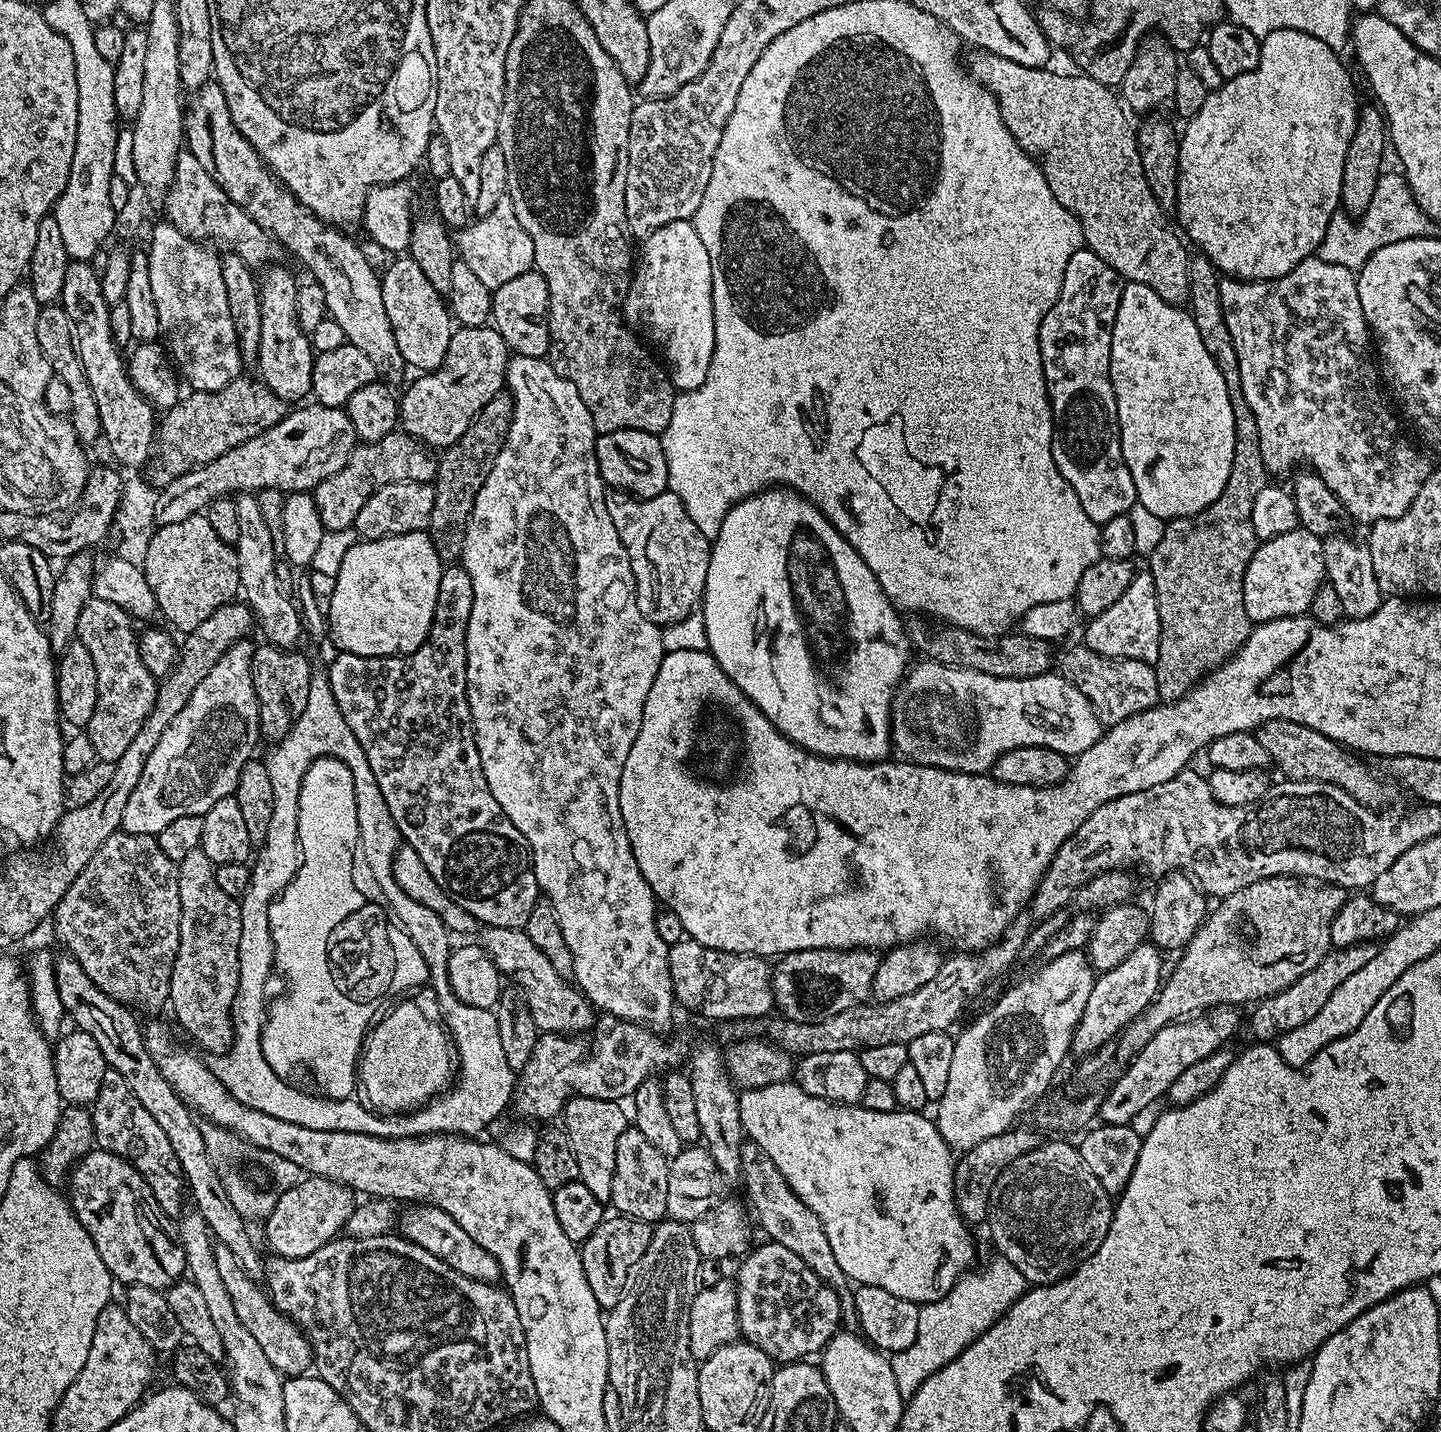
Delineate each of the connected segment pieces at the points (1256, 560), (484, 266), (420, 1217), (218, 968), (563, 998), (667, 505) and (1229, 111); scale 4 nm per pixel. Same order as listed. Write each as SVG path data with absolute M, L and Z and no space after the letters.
M1298 527L1278 538L1263 541L1250 558L1244 575L1244 605L1253 625L1283 616L1303 616L1311 609L1314 594L1325 583L1324 540Z
M508 195L503 196L490 214L473 219L467 228L459 229L454 236L454 247L459 259L464 260L466 266L474 270L474 275L493 290L534 268L534 242L530 242L530 234L522 230L522 222L518 222L514 202L510 202Z
M412 1202L405 1208L408 1209L405 1212L403 1209L398 1216L398 1232L405 1240L422 1246L422 1250L446 1262L454 1270L458 1270L458 1274L466 1274L466 1278L474 1278L487 1284L496 1284L501 1279L496 1259L482 1250L482 1246L478 1246L478 1242L474 1242L474 1238L470 1238L470 1234L466 1234L466 1230L462 1230L462 1226L458 1226L458 1222L450 1218L450 1214L446 1214L446 1210L423 1202Z
M200 848L194 850L194 854L186 854L178 866L178 898L180 945L174 958L174 970L170 974L170 1009L176 1015L177 1022L201 1044L199 1047L219 1058L227 1053L236 1038L236 1029L232 1026L232 1007L238 994L240 977L240 901L230 898L230 894L219 888L216 865L206 858Z
M485 927L479 933L478 940L486 954L490 954L494 966L498 966L501 977L508 979L509 976L512 979L509 981L524 993L530 1014L534 1014L534 1022L540 1032L584 1034L589 1031L587 1028L591 1026L594 1015L592 1003L569 977L554 970L546 954L542 954L542 950L530 942L523 928Z
M672 491L653 500L639 498L609 499L608 513L630 554L636 579L638 610L650 622L669 626L697 611L704 599L706 570L710 566L712 545L709 537L694 526L686 506Z
M1276 29L1261 39L1258 66L1246 74L1238 74L1233 80L1225 80L1219 88L1211 89L1202 105L1202 110L1194 114L1183 125L1180 136L1180 153L1176 163L1176 207L1175 219L1180 219L1179 227L1189 241L1197 244L1199 251L1216 267L1217 272L1238 280L1277 280L1279 276L1290 274L1298 262L1308 259L1330 226L1330 218L1340 208L1342 190L1342 166L1346 162L1346 150L1350 150L1350 138L1356 129L1356 88L1348 68L1339 60L1338 52L1324 45L1318 38L1296 29Z

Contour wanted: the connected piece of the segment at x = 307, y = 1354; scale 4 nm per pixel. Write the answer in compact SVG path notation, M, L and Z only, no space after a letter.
M216 1244L216 1261L218 1262L218 1274L234 1301L234 1311L242 1321L242 1326L254 1334L258 1346L266 1353L266 1358L285 1378L303 1376L313 1367L314 1355L312 1353L312 1342L304 1334L303 1328L287 1316L285 1312L279 1312L272 1304L272 1298L263 1287L256 1285L257 1281L249 1276L248 1271L243 1268L238 1258L230 1254L230 1250L224 1244Z

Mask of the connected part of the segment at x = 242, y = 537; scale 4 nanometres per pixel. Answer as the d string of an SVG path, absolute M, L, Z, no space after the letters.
M242 492L235 497L235 501L238 510L238 538L234 547L238 558L238 578L243 599L252 609L258 623L258 632L260 628L267 643L274 644L278 648L295 649L299 645L296 643L305 635L301 609L297 601L279 585L278 576L275 574L278 559L270 538L270 526L266 526L262 506L258 506L258 495Z

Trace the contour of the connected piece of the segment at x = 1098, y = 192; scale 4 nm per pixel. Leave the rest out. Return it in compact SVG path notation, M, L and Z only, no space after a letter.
M976 50L971 54L973 56L968 64L966 60L968 75L996 100L1002 122L1006 122L1010 134L1020 143L1022 150L1039 163L1050 190L1054 190L1054 198L1076 215L1087 248L1098 254L1098 258L1102 258L1102 262L1109 264L1125 281L1150 286L1150 290L1154 290L1154 294L1167 304L1183 305L1190 290L1190 252L1184 249L1185 241L1181 233L1174 227L1169 213L1158 206L1150 190L1150 182L1146 182L1146 174L1142 174L1136 128L1128 121L1129 113L1121 97L1109 85L1094 82L1094 78L1083 74L1063 76L1060 72L1051 72L1048 66L1022 66L993 52Z

